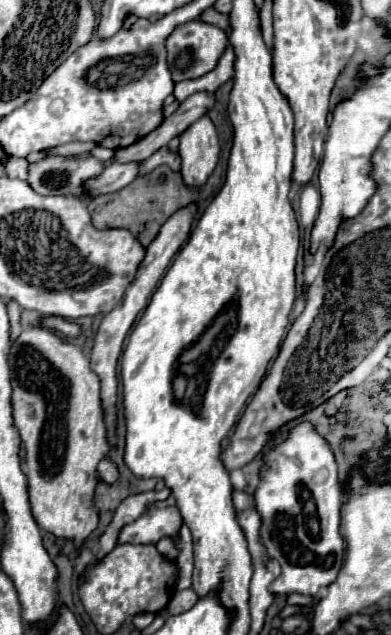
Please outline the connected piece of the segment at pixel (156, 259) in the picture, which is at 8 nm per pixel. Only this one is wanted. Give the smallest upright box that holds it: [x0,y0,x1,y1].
[91,203,197,425]

